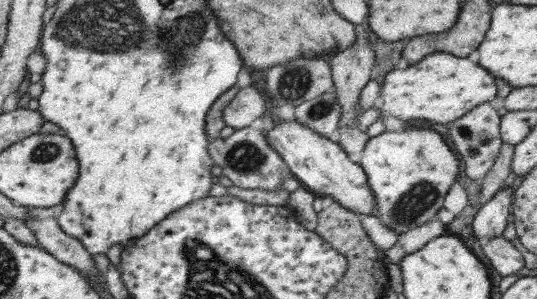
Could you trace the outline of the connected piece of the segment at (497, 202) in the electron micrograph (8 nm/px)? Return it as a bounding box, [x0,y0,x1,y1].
[473,185,514,245]

